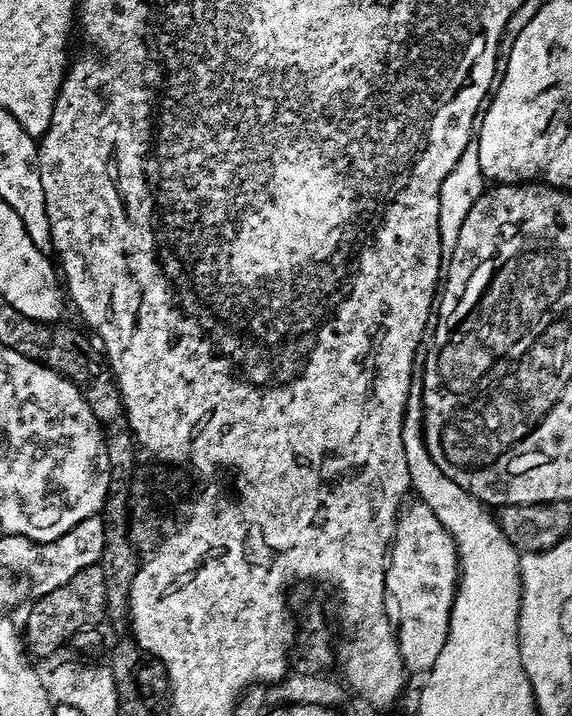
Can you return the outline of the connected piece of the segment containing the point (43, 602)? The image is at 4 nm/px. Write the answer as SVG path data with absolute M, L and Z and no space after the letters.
M95 564L74 574L66 586L50 590L33 604L36 605L28 612L28 625L22 628L26 647L33 657L52 656L63 644L67 645L74 634L84 628L99 625L99 620L105 619L108 610L107 588L100 565Z

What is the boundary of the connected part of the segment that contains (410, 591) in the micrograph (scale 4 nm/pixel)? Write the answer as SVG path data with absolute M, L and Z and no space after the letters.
M416 500L414 502L412 506L407 505L403 509L400 519L397 520L394 526L394 539L389 551L388 569L384 575L384 607L387 610L389 619L394 623L396 637L399 642L399 652L402 654L405 669L407 669L409 673L416 672L422 676L431 671L448 638L449 618L451 616L453 602L456 600L456 587L459 584L459 552L457 550L456 540L449 534L449 531L446 530L440 519L437 518L432 508L421 500Z

